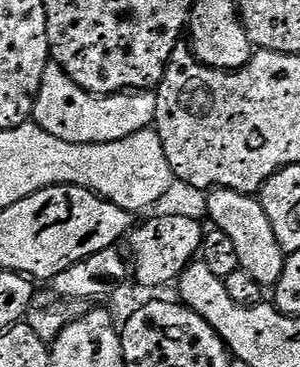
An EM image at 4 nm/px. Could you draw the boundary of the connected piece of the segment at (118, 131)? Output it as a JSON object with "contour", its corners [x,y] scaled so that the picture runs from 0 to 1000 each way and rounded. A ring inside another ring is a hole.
{"contour":[[[167,174],[143,196],[143,229],[123,253],[103,322],[130,349],[143,349],[143,360],[197,381],[223,381],[237,392],[357,392],[383,381],[410,381],[423,371],[450,371],[450,360],[467,354],[500,351],[517,335],[520,281],[523,259],[510,245],[447,245],[400,256],[307,256],[263,240],[263,229],[237,218],[237,207],[223,207],[200,185]]]}

